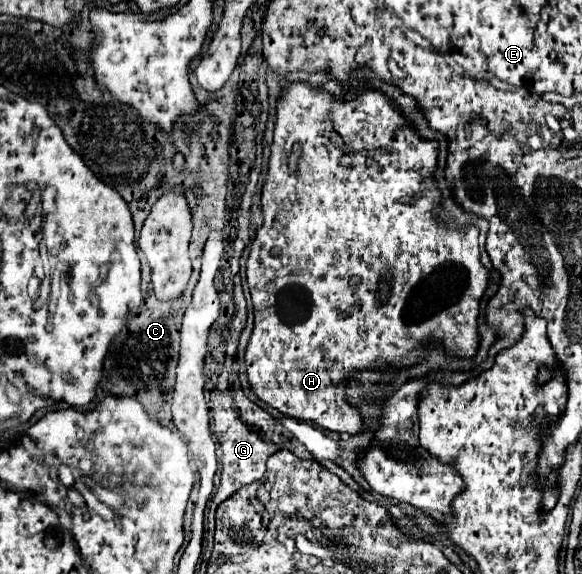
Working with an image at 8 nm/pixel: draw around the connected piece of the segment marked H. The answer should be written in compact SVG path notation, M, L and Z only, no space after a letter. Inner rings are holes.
M303 81L291 83L281 91L275 113L269 169L261 189L261 207L265 219L255 233L255 239L251 243L251 253L247 259L247 283L255 309L255 327L245 351L245 369L251 391L263 403L267 403L269 407L277 409L287 417L315 423L327 431L357 435L363 433L363 419L359 411L349 405L347 397L341 397L341 385L339 385L347 383L353 371L365 371L365 369L385 371L389 367L395 369L411 367L419 363L417 359L423 359L423 355L427 355L427 351L423 349L429 345L431 339L443 343L449 357L473 359L477 355L479 303L489 285L491 273L487 267L483 267L479 259L479 243L477 243L479 227L467 225L463 229L451 229L449 221L447 219L439 221L439 215L435 213L435 207L441 205L441 191L437 183L431 183L431 175L435 173L437 167L437 155L439 155L439 143L421 139L417 131L413 131L407 117L397 107L393 107L391 99L383 91L363 89L351 101L335 97Z

